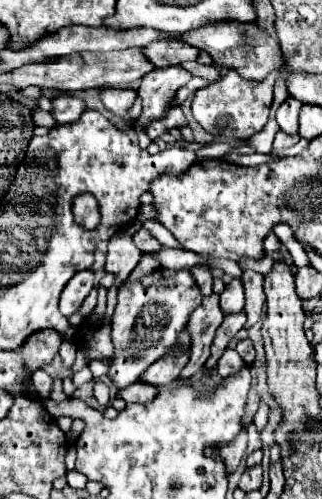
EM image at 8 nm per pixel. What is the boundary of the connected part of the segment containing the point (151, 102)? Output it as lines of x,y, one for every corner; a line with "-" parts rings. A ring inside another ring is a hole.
179,66
171,68
155,68
153,72
145,74
137,94
143,104
143,110
139,118
135,120
135,134
139,138
139,146
149,146
149,136
145,132
145,126
149,120
161,120
171,108
177,106
175,94
181,86
185,86
191,80
191,74

